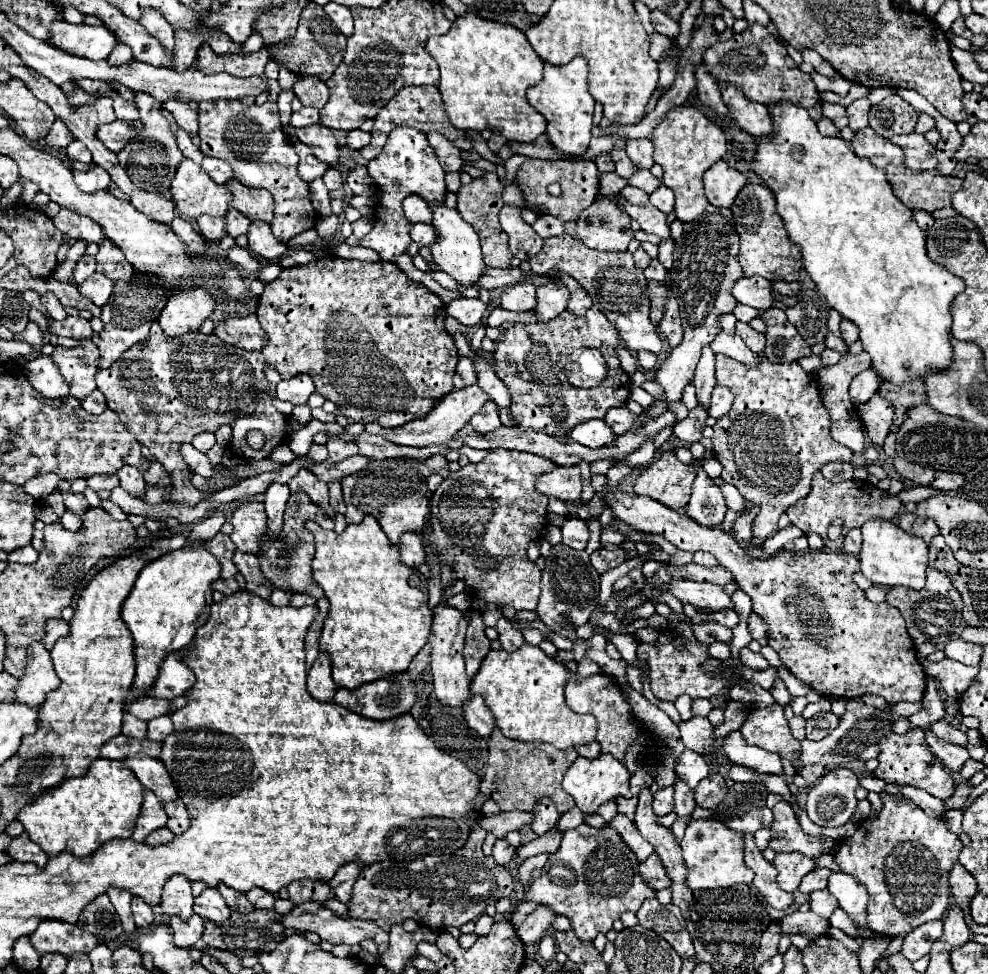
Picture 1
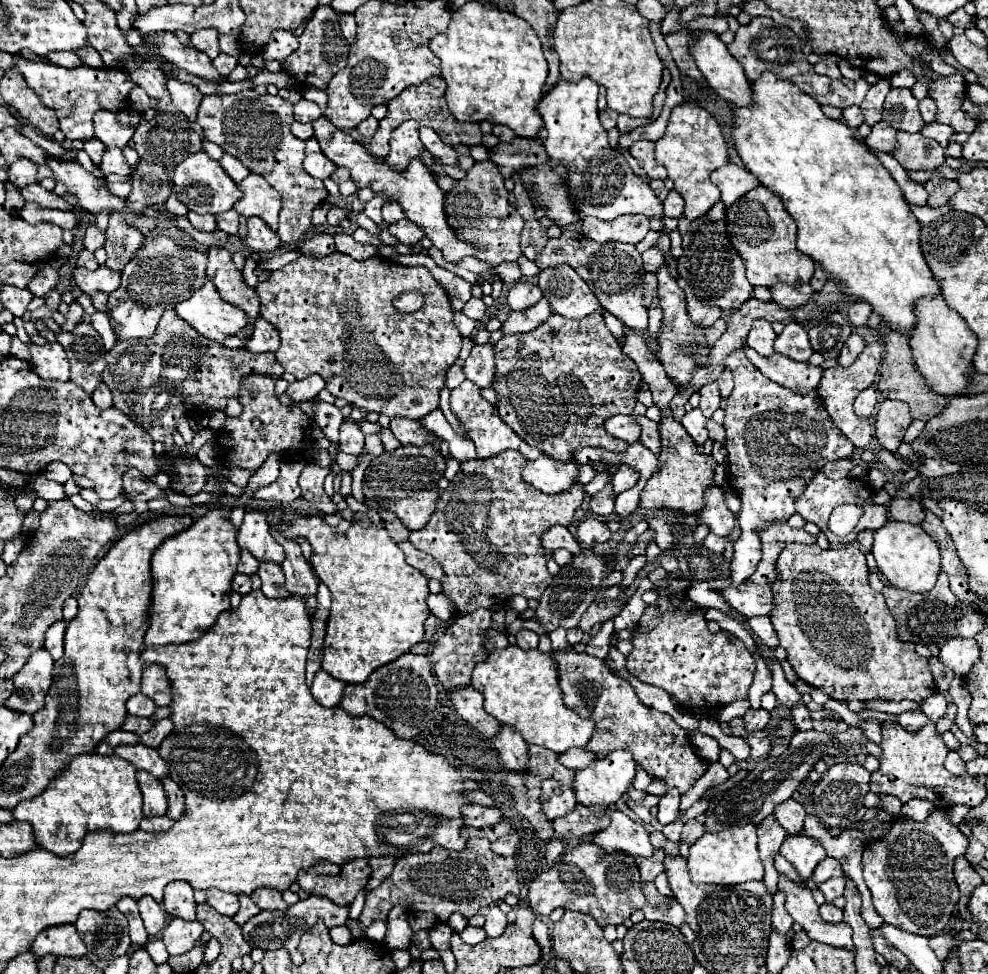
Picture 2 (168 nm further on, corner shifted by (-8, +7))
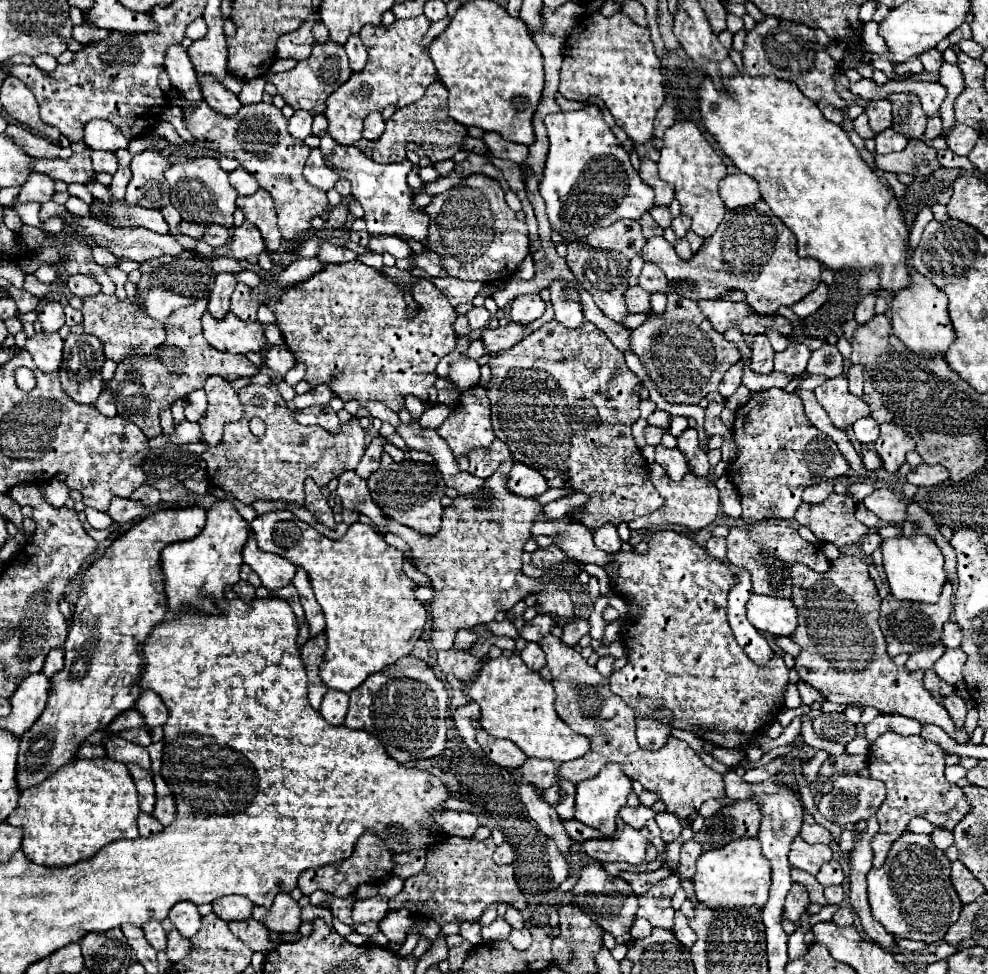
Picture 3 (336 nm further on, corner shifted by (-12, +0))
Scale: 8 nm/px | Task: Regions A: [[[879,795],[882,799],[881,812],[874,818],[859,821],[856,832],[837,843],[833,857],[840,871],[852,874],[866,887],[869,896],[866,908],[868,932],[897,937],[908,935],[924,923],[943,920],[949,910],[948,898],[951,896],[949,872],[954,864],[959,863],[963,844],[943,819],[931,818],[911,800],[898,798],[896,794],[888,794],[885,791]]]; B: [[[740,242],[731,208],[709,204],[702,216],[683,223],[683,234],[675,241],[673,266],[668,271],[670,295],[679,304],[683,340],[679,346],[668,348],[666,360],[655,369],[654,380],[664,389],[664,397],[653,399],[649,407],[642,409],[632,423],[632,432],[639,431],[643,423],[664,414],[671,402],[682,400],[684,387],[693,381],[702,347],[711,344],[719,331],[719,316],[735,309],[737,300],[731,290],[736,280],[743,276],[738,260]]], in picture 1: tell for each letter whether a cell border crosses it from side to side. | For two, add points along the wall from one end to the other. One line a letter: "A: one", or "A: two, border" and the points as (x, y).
A: one
B: one

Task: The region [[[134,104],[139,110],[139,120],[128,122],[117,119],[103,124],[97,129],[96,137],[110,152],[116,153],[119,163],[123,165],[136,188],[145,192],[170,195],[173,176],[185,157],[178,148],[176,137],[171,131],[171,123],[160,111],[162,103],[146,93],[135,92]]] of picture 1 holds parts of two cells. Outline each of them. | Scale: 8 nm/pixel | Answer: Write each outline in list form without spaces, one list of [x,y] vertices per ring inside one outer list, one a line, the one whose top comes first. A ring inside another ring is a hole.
[[[135,92],[134,104],[139,110],[143,130],[135,140],[129,142],[119,152],[117,155],[119,163],[123,165],[124,171],[134,182],[136,188],[145,190],[145,192],[170,195],[173,176],[176,175],[176,169],[185,157],[178,148],[176,137],[171,131],[171,123],[160,111],[162,103],[152,99],[152,96],[146,93]]]
[[[117,119],[100,126],[97,129],[96,137],[110,152],[115,152],[118,155],[129,142],[135,140],[136,136],[142,133],[142,130],[143,125],[140,119],[135,122]]]

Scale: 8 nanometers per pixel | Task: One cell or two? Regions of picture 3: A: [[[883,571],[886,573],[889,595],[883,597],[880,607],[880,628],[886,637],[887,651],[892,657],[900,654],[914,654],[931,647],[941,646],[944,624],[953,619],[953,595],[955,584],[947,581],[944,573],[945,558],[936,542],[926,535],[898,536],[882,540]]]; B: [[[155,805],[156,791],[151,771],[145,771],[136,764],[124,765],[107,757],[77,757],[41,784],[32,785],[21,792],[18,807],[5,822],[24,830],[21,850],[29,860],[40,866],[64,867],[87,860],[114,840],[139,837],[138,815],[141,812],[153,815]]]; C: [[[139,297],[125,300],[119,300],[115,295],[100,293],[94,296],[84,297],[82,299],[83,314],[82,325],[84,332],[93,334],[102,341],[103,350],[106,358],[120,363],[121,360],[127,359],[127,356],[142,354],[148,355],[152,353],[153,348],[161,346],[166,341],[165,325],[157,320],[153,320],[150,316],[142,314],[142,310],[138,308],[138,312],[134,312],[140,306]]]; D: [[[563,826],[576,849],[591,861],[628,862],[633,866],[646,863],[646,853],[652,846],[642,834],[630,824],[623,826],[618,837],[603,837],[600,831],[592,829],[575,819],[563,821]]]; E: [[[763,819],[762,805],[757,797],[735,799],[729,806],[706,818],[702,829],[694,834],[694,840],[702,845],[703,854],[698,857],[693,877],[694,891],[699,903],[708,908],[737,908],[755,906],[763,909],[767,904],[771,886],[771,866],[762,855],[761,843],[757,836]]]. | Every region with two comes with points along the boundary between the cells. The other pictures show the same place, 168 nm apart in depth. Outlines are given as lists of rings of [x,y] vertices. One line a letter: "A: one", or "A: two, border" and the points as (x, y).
A: two, border (947, 581), (941, 587), (938, 598), (932, 603), (898, 599), (894, 595), (890, 595)
B: two, border (127, 765), (129, 775), (137, 791), (138, 806), (141, 811)
C: one
D: two, border (602, 837), (587, 839), (575, 844)
E: two, border (756, 837), (739, 837), (720, 847), (703, 851)

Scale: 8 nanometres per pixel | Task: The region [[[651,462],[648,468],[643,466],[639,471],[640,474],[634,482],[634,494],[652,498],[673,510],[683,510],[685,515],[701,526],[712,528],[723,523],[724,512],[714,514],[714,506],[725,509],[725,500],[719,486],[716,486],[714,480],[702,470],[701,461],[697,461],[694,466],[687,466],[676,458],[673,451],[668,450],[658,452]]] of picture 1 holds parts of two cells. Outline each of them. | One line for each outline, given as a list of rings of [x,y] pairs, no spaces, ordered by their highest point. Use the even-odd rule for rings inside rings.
[[[671,450],[658,452],[656,458],[651,462],[652,464],[648,468],[643,466],[639,471],[640,474],[638,474],[634,482],[634,494],[652,498],[673,510],[684,510],[686,503],[690,501],[696,470],[701,467],[702,462],[697,461],[694,466],[687,466],[687,464],[680,462]]]
[[[699,467],[692,483],[690,501],[686,503],[683,512],[701,526],[712,528],[722,524],[725,518],[722,511],[720,514],[714,514],[714,506],[726,508],[722,492],[714,480]]]

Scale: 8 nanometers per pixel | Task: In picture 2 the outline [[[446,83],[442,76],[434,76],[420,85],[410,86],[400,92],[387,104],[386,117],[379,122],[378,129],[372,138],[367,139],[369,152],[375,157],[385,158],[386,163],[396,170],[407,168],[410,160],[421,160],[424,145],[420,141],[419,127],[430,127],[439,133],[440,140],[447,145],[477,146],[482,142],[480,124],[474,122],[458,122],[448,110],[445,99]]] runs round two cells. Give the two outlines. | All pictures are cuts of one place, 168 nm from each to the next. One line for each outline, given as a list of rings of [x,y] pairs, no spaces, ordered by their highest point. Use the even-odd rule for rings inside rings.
[[[434,76],[420,85],[410,86],[400,92],[387,104],[386,117],[379,122],[378,129],[372,138],[367,139],[369,152],[375,157],[385,158],[390,149],[390,137],[394,130],[400,127],[404,121],[413,120],[421,126],[430,127],[433,132],[439,133],[440,140],[447,145],[469,145],[477,146],[482,142],[482,131],[480,124],[474,122],[458,122],[448,110],[445,99],[446,83],[442,76]]]
[[[407,120],[394,130],[390,137],[390,149],[385,157],[386,163],[396,170],[407,168],[410,160],[421,160],[424,145],[420,141],[419,127],[416,121]]]

